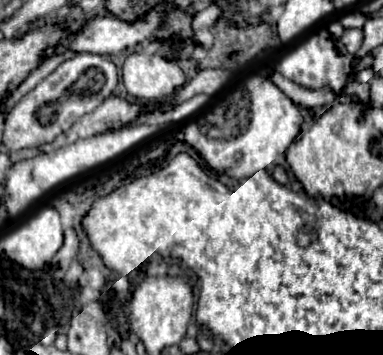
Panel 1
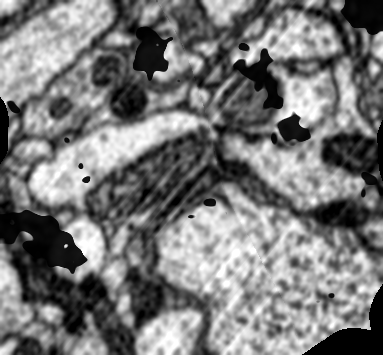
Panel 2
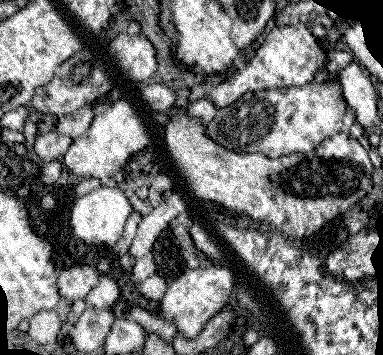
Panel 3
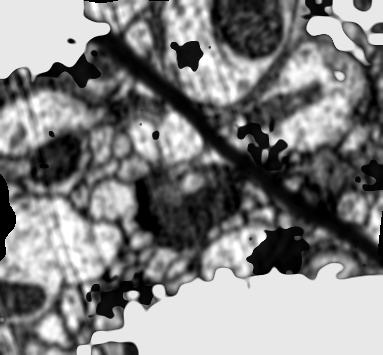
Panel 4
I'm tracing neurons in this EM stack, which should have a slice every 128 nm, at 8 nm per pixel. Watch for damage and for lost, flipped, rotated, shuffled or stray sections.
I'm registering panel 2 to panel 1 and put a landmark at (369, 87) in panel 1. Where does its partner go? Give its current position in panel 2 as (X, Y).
(358, 101)

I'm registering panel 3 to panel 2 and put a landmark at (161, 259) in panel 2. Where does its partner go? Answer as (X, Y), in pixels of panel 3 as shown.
(177, 232)

